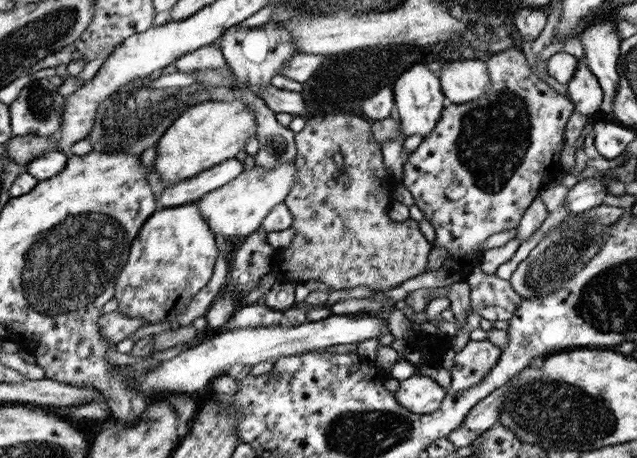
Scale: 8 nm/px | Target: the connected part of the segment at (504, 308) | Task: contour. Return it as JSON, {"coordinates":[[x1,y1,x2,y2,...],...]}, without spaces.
{"coordinates":[[475,268,466,280,471,286,470,307,489,321,509,321,522,297,513,290,509,280]]}

